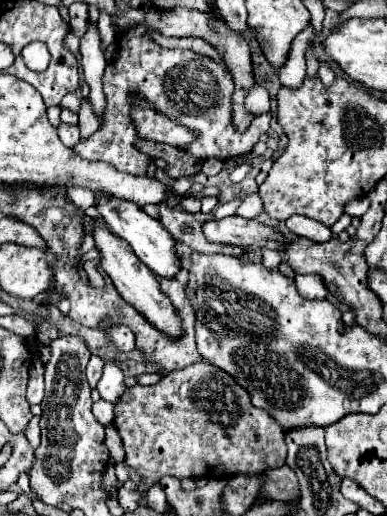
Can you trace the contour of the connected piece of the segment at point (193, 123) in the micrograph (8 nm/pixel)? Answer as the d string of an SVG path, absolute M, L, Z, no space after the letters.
M138 23L118 35L118 57L106 65L104 71L104 95L106 95L106 109L104 109L104 121L102 127L86 137L80 139L78 145L74 145L74 153L88 161L104 161L114 165L122 173L130 175L146 175L146 169L154 159L150 155L142 155L134 147L138 139L136 125L132 121L132 95L144 95L148 103L154 105L158 113L162 113L168 119L176 119L178 123L186 125L190 131L196 133L194 141L186 145L182 151L192 155L198 161L206 159L230 159L236 155L244 155L252 151L252 147L258 143L260 135L268 131L272 113L264 113L254 117L254 123L240 133L232 123L232 93L234 93L234 81L230 71L214 61L208 55L196 53L192 49L164 49L160 47L152 35L156 35L156 29L146 27L144 23Z

